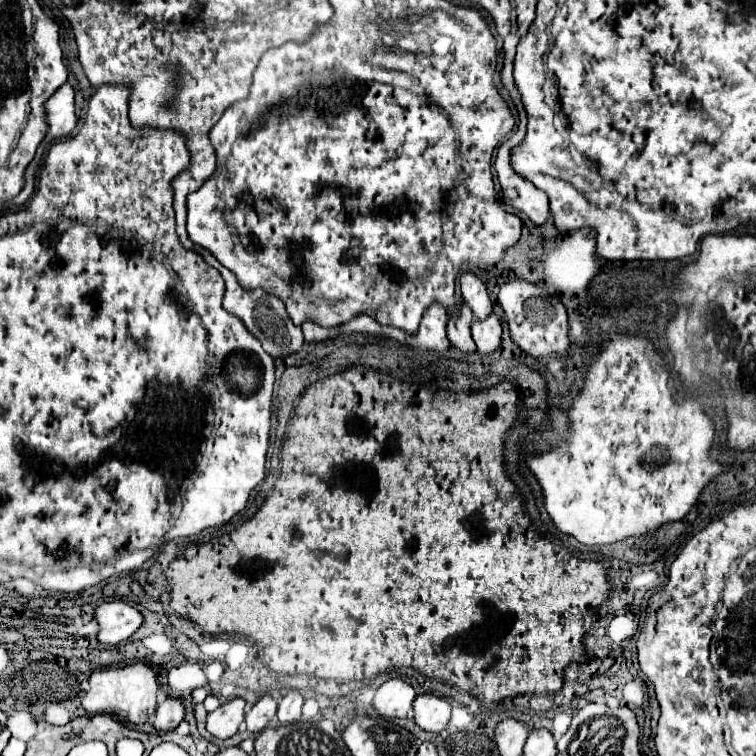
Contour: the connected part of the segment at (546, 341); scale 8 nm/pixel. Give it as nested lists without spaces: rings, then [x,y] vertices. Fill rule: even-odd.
[[[515,279],[499,289],[499,303],[505,311],[507,325],[511,339],[519,345],[527,355],[533,357],[547,357],[551,353],[565,353],[569,347],[569,325],[567,325],[567,311],[559,299],[549,295],[535,283],[525,279]]]

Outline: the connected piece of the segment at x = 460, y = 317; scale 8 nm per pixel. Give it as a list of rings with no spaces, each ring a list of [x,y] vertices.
[[[465,301],[457,307],[457,313],[453,313],[449,317],[449,323],[447,323],[447,335],[449,335],[449,341],[451,345],[459,347],[461,351],[475,351],[475,345],[473,345],[473,339],[471,339],[471,321],[473,321],[473,313],[469,309],[469,305],[465,305]]]

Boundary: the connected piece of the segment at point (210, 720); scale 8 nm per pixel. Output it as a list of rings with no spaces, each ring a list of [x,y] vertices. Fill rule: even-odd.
[[[235,697],[207,715],[207,731],[217,739],[229,739],[239,731],[239,725],[243,723],[243,713],[245,701]]]

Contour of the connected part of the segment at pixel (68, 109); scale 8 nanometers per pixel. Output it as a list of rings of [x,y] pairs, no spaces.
[[[69,83],[61,85],[57,93],[45,103],[45,117],[49,133],[45,137],[67,137],[77,125],[75,105],[73,105],[73,87]]]

